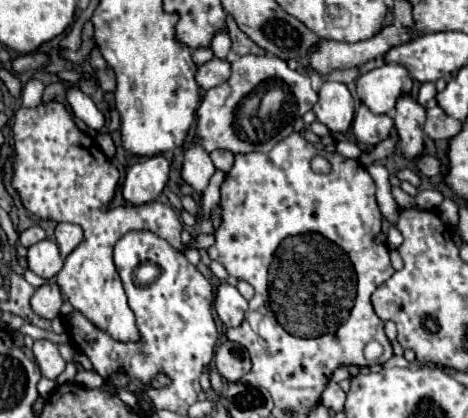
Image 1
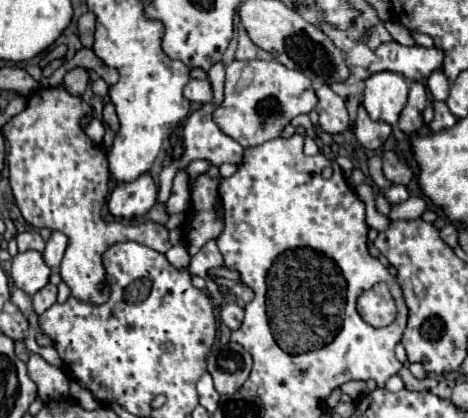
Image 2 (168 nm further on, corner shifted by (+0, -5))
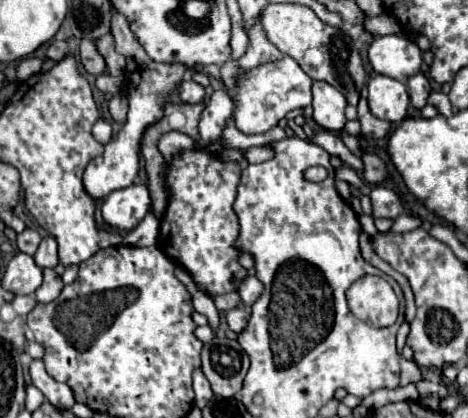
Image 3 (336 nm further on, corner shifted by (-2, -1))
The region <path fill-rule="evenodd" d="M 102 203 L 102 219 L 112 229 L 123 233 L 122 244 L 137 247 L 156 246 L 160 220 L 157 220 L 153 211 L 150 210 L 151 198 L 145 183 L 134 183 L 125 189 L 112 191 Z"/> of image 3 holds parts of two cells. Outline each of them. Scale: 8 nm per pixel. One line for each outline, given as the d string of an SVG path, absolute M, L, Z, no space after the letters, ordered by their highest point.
M134 183L125 189L112 191L102 203L101 215L105 223L120 233L126 233L148 215L151 198L145 183Z
M152 210L130 232L123 233L122 244L137 247L156 246L160 220L155 218Z

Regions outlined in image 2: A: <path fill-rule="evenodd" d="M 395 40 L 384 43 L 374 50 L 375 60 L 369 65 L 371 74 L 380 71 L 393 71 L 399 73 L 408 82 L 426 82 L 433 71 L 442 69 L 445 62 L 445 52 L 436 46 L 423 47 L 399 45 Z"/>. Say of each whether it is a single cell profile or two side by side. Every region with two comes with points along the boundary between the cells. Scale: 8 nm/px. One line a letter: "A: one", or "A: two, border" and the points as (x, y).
A: one

